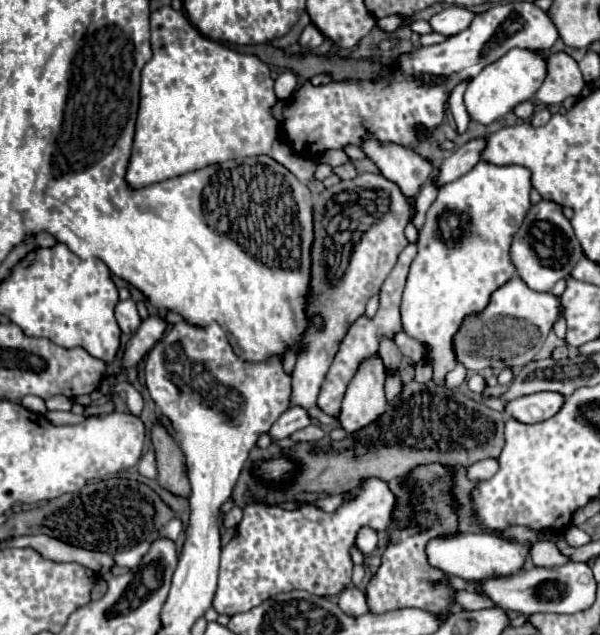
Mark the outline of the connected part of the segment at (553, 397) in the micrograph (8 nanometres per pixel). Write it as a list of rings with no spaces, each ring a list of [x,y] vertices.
[[[532,393],[506,403],[506,415],[520,423],[540,423],[560,411],[564,395],[560,393]]]

